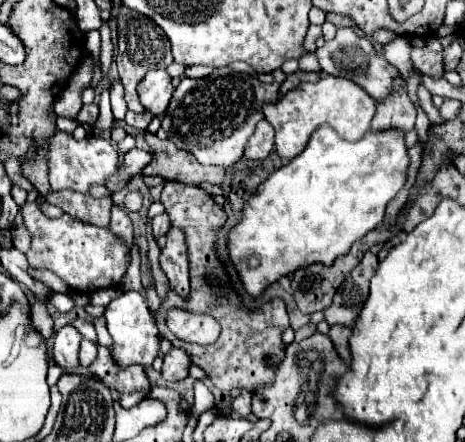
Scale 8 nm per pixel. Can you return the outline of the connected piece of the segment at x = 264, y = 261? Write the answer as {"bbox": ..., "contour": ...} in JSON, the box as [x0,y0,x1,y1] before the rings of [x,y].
{"bbox":[230,124,410,296],"contour":[[[322,124],[310,136],[310,142],[302,154],[292,158],[258,186],[258,192],[254,192],[248,204],[244,204],[244,218],[230,232],[230,258],[246,292],[250,296],[260,296],[268,284],[276,282],[284,274],[314,262],[332,264],[338,256],[346,254],[356,240],[364,238],[370,230],[382,224],[388,202],[406,184],[408,166],[410,158],[404,144],[404,132],[368,132],[358,142],[348,142],[340,138],[330,124]]]}

